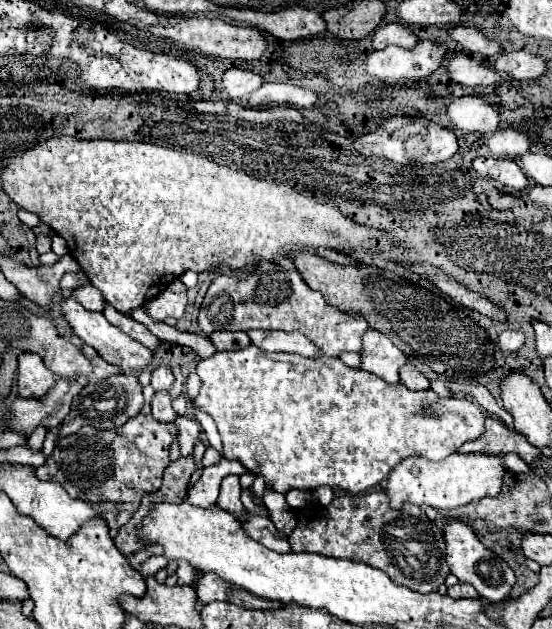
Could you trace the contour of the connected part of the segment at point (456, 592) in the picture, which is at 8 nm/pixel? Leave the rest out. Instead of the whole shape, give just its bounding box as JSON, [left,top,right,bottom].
[448,584,478,598]

